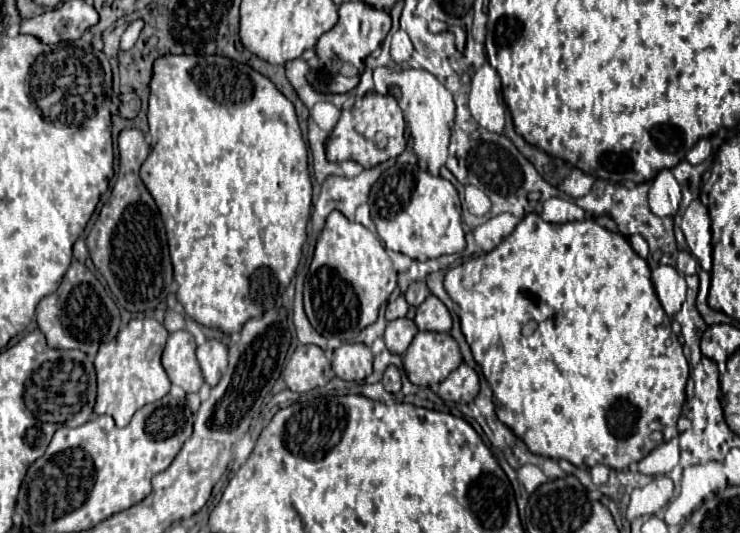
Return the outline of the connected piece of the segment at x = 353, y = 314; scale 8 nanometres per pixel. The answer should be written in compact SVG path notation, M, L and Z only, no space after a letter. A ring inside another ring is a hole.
M341 211L327 217L305 279L305 313L323 337L353 341L361 329L375 323L379 307L397 287L397 271L375 233L345 219Z

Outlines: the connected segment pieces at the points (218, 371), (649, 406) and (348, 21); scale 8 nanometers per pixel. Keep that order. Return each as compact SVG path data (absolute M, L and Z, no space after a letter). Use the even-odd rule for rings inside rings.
M209 339L197 349L197 361L205 383L215 387L227 367L227 347L217 339Z
M529 213L523 217L515 231L503 239L491 253L479 259L471 259L459 267L453 267L445 273L445 291L459 305L461 329L467 337L467 343L473 351L475 361L481 365L485 379L489 381L495 401L497 401L497 417L525 441L531 453L545 455L551 459L567 459L573 465L593 467L597 463L607 465L611 469L627 469L629 465L641 461L647 453L651 453L659 443L651 439L651 433L661 431L663 439L677 437L677 419L681 417L681 409L685 403L685 385L689 377L689 363L683 355L683 347L677 337L671 333L671 317L663 311L653 283L651 269L645 259L641 259L629 245L629 241L601 227L595 219L575 221L553 225L543 221L537 213Z
M347 1L339 7L337 25L321 35L315 45L319 67L311 71L309 85L319 93L349 93L357 87L361 71L365 71L365 59L371 55L391 29L391 17L383 9L375 9L363 1Z

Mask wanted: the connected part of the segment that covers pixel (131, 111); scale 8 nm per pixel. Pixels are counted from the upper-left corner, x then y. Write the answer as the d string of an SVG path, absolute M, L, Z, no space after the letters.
M129 91L129 93L121 94L121 105L119 105L119 113L127 119L133 119L139 109L141 109L141 99L135 95L135 91Z

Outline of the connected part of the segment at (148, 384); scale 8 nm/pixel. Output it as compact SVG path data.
M131 319L111 343L99 347L95 357L97 401L93 417L107 413L115 419L117 427L125 427L137 409L147 403L155 403L169 393L171 381L161 365L167 337L167 329L157 319Z

